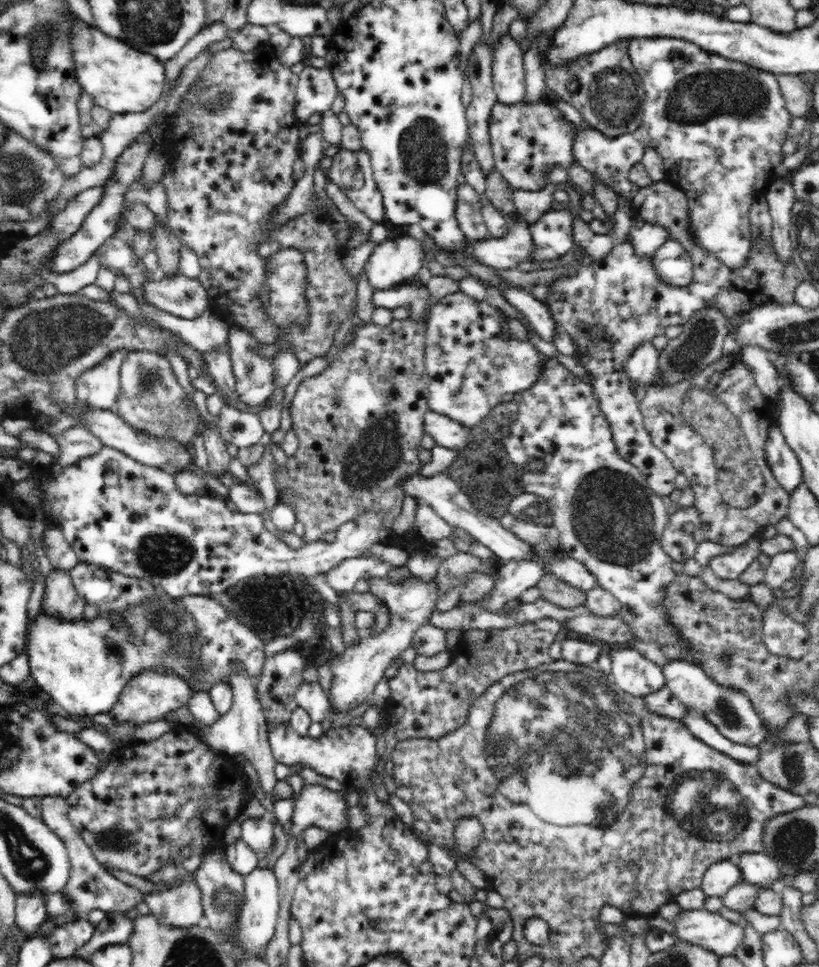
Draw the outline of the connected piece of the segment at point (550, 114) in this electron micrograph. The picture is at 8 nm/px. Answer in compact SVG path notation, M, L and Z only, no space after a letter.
M542 98L538 103L522 101L516 105L496 103L492 106L489 136L495 170L514 191L536 192L545 186L550 168L560 166L566 169L574 164L572 146L574 146L575 128L556 108L557 101L558 99Z

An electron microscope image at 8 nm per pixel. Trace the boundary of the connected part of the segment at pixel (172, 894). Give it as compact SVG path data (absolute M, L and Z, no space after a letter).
M186 871L182 882L167 891L143 893L143 902L146 902L160 923L172 927L198 925L203 917L203 906L194 874L194 871Z

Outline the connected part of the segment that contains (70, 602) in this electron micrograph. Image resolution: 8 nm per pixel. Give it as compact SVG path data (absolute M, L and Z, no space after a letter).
M53 568L45 578L43 614L54 615L68 621L83 618L85 599L76 594L69 571Z

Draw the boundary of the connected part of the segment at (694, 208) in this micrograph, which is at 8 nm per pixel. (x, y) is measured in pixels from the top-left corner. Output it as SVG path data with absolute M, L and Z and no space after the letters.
M678 38L630 39L628 55L645 88L640 113L642 121L633 136L662 156L668 173L666 180L686 193L688 223L694 241L702 249L714 253L732 271L744 269L748 265L748 254L752 248L748 212L752 202L764 196L768 185L777 177L783 160L782 145L788 137L792 120L777 75L702 51L689 40Z

